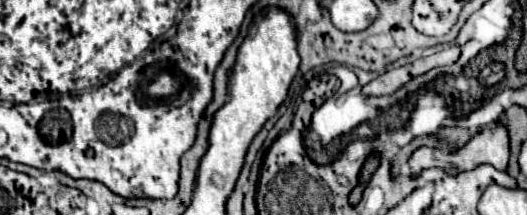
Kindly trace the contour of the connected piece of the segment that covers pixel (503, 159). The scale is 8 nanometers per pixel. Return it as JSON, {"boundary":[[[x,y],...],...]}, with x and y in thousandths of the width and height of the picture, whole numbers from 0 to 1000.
{"boundary":[[[941,581],[937,600],[915,600],[896,637],[896,656],[877,684],[873,721],[884,740],[884,777],[877,795],[896,795],[899,777],[926,758],[941,777],[945,795],[960,795],[964,730],[968,730],[968,674],[964,674],[964,619],[956,581]]]}

